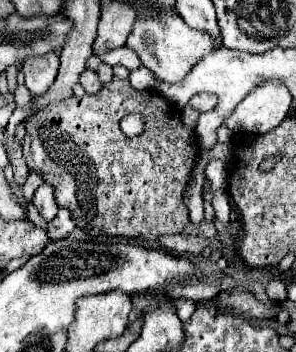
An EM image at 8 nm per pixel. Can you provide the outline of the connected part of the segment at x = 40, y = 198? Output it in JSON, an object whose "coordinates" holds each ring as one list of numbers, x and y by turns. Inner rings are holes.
{"coordinates":[[42,183,36,189,32,203,46,221,52,221,56,217,56,213,58,213,58,207,56,207,56,201,54,201,54,195,52,195,52,187,46,185,46,183]]}

